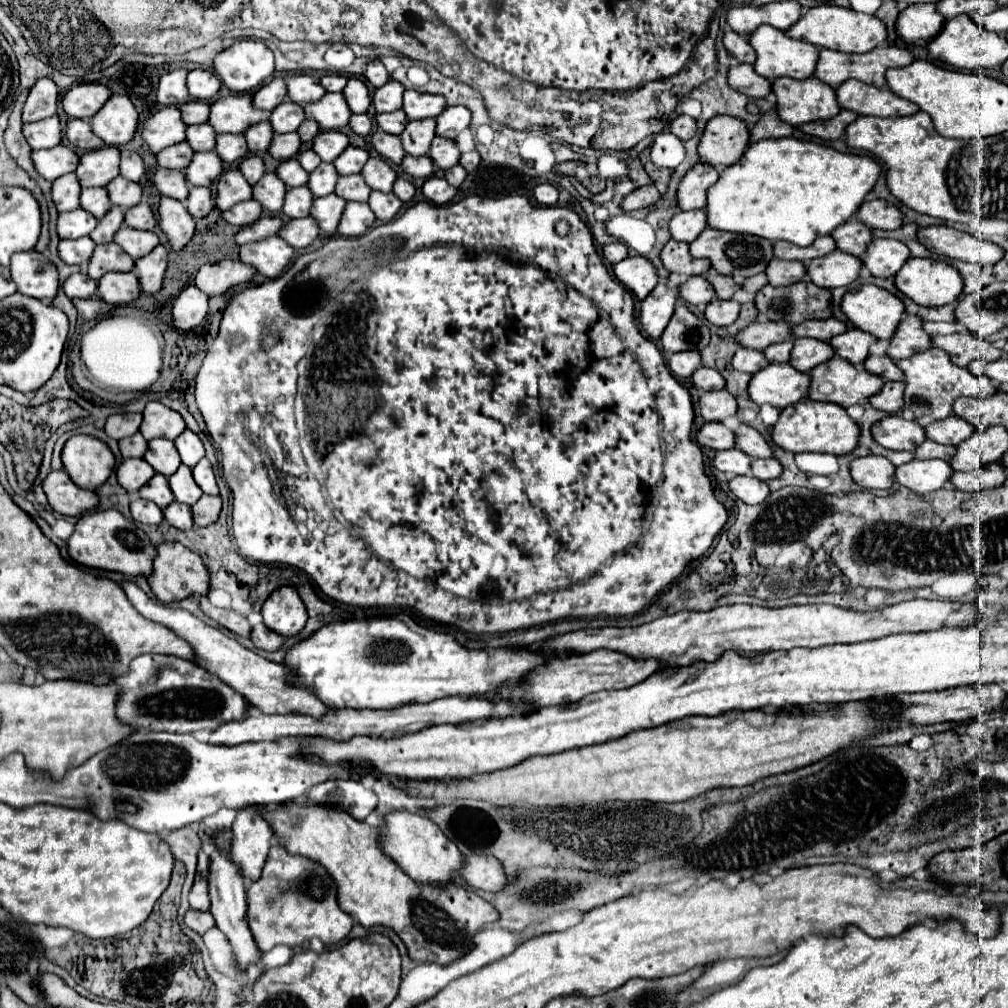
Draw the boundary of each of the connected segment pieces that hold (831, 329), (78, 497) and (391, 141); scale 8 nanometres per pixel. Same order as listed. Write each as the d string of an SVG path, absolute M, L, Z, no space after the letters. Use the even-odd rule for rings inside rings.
M825 319L825 321L803 321L799 325L793 327L791 335L793 337L815 337L815 339L821 339L821 341L829 341L831 337L843 333L847 327L845 323L837 321L837 319Z
M51 471L43 481L43 491L55 513L67 517L79 517L93 509L97 495L93 491L81 491L65 471Z
M375 129L375 131L373 131L373 135L371 135L371 145L373 145L373 149L375 149L381 157L385 157L387 161L391 161L391 163L395 163L395 165L399 165L401 159L403 159L403 155L405 155L405 151L403 151L403 147L401 147L401 139L395 137L395 135L389 135L389 133L381 131L381 129Z

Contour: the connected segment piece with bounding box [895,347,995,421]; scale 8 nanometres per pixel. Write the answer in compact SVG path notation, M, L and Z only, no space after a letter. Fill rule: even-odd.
M927 349L923 353L917 353L909 359L901 359L895 363L905 379L905 391L903 391L903 409L901 409L901 417L905 419L945 419L951 415L953 411L953 401L961 395L967 397L989 397L995 393L995 383L985 379L985 377L975 377L967 367L957 367L953 363L949 363L949 355L945 355L945 351L941 349Z

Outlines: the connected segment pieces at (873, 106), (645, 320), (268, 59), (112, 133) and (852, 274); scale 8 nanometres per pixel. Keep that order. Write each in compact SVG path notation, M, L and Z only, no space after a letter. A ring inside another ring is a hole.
M857 79L845 81L835 93L839 107L865 117L905 117L917 113L917 107L907 99L897 99L889 89L875 89Z
M657 285L647 295L647 299L641 301L637 321L641 323L647 337L651 337L651 339L661 337L661 331L667 327L673 311L675 311L675 301L677 301L677 289L669 289L665 285Z
M237 41L213 59L213 71L229 91L249 93L273 75L273 53L263 41Z
M111 95L109 101L89 119L89 125L91 125L91 131L99 139L105 141L105 145L123 145L133 139L133 135L137 131L137 121L139 121L139 115L137 115L133 103L129 103L129 99L125 99L125 95Z
M833 251L829 255L811 259L805 265L805 271L807 271L807 279L817 287L835 289L853 283L859 275L861 265L863 265L861 259L853 255L845 255L841 251Z

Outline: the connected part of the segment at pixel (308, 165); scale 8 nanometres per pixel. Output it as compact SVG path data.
M307 149L307 151L301 151L299 155L297 155L297 161L301 163L301 167L307 171L307 173L311 173L319 163L321 163L321 159L319 159L319 155L313 151L313 149Z

